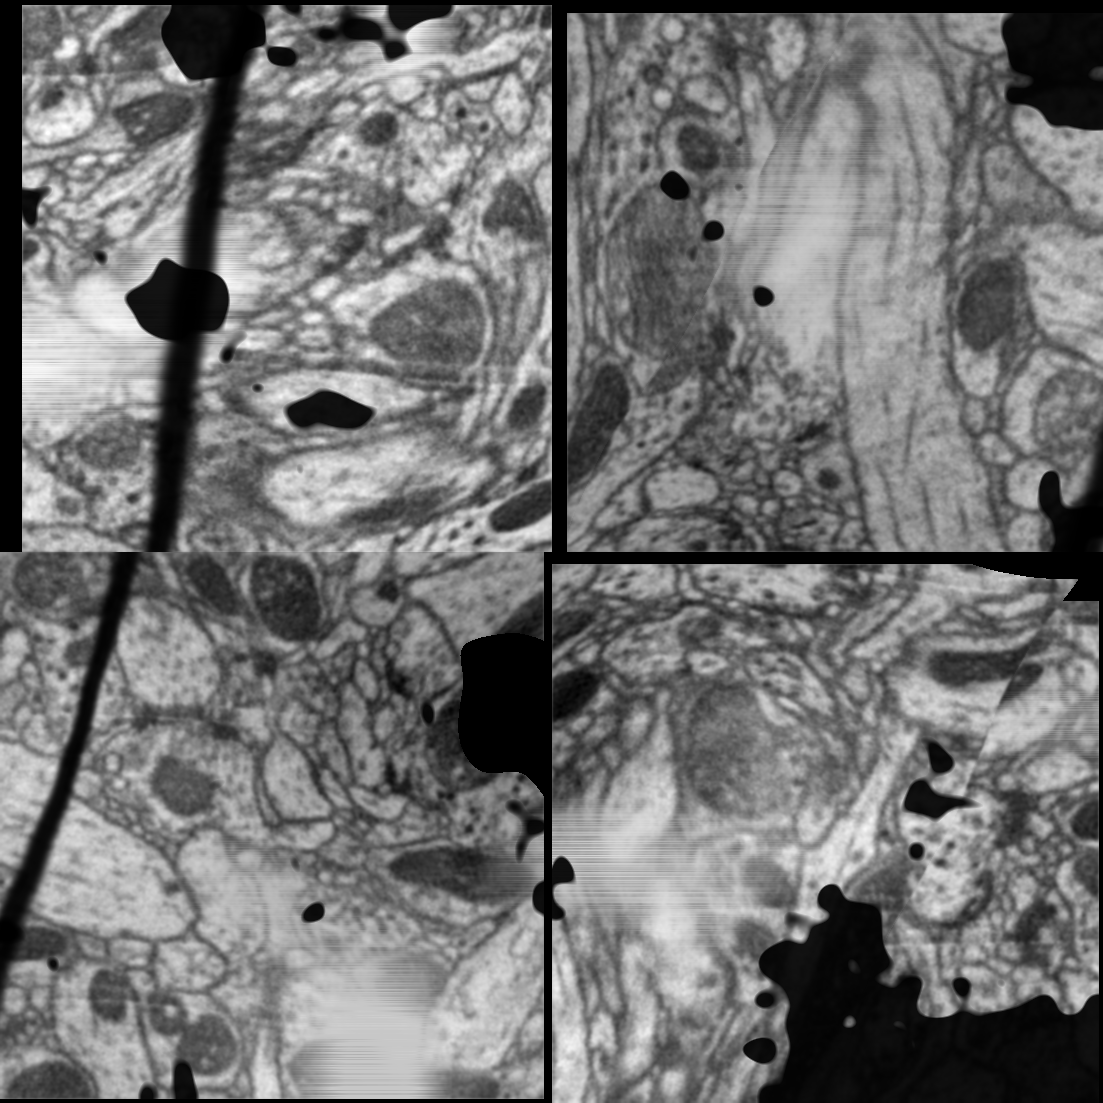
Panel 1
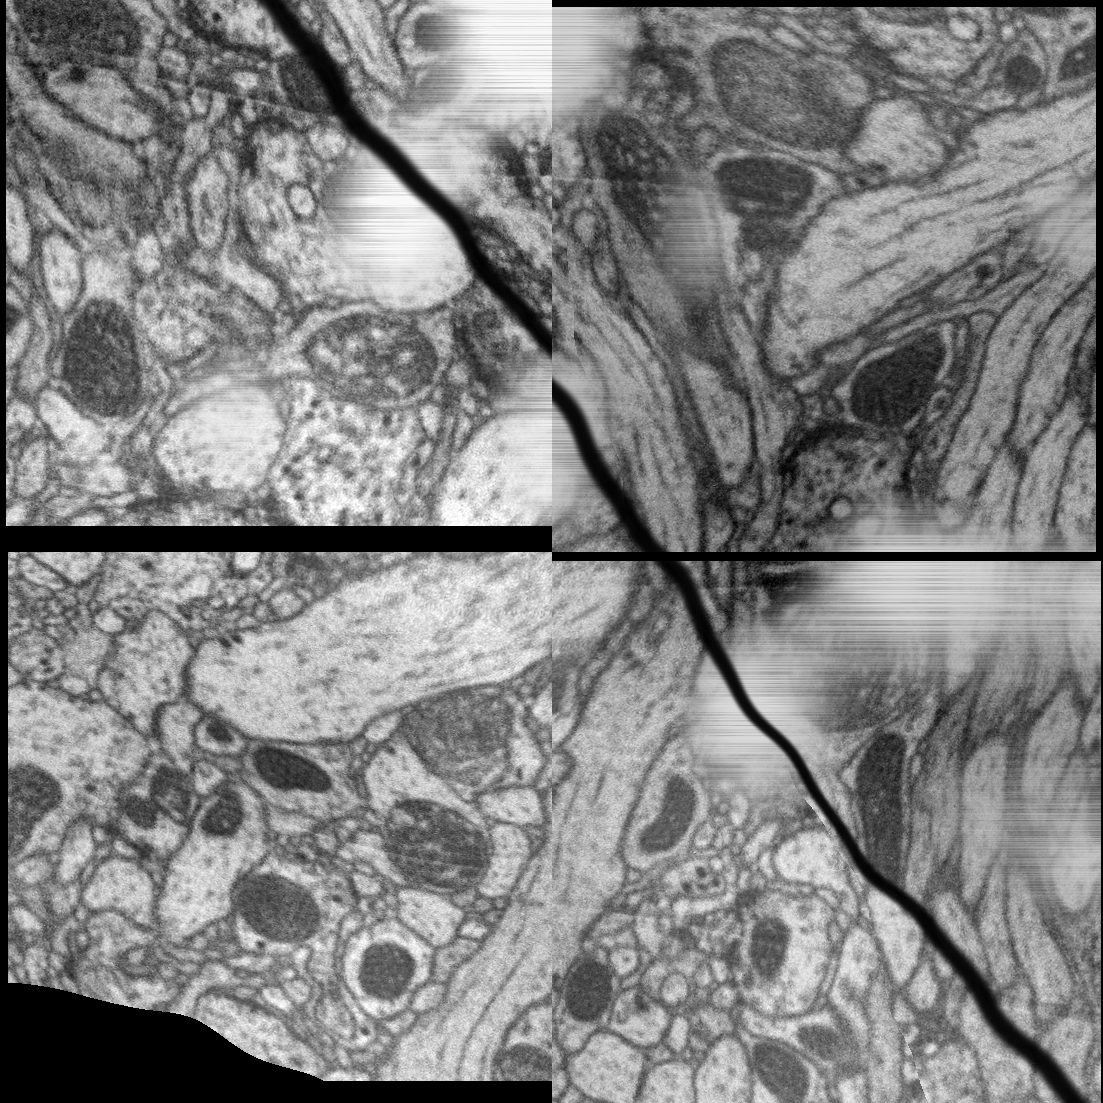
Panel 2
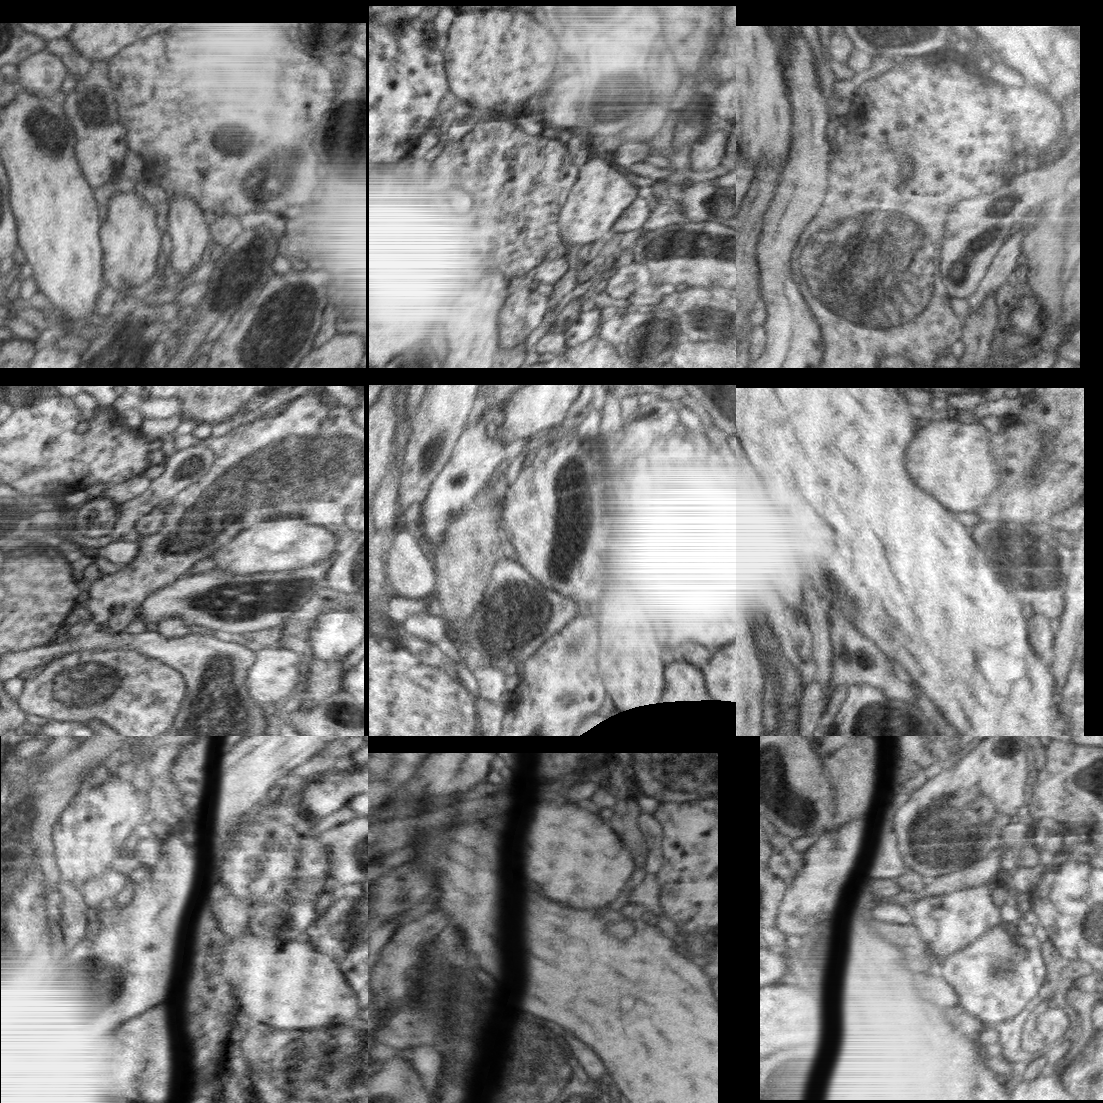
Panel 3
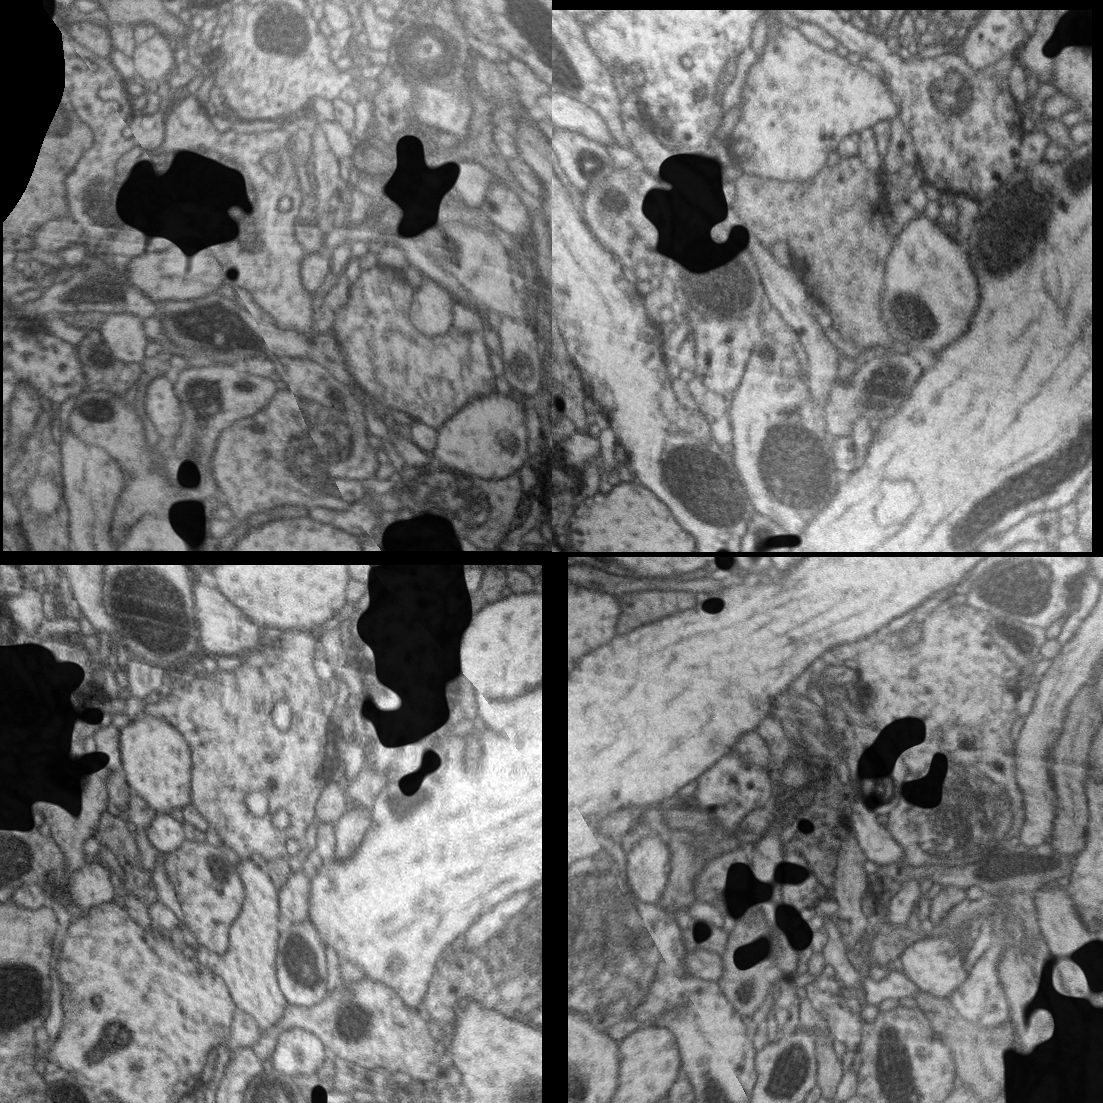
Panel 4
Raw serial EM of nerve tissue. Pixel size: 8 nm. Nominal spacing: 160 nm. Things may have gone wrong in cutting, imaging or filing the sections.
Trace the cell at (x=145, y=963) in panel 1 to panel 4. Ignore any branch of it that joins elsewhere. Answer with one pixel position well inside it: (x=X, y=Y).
(x=302, y=964)

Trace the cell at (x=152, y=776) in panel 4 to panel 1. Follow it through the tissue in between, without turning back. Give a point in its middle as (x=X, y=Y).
(x=290, y=787)

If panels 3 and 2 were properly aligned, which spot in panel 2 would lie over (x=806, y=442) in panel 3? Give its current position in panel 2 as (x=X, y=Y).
(x=1028, y=179)

